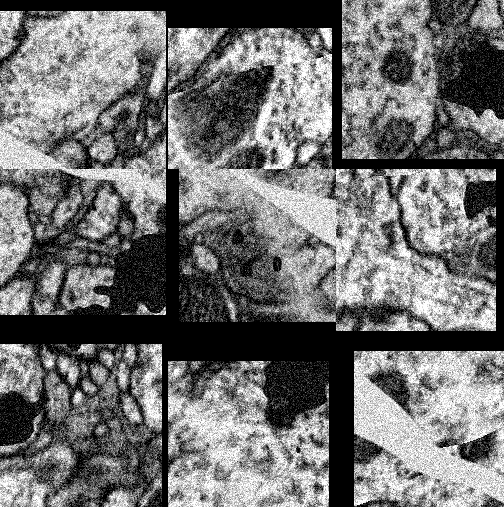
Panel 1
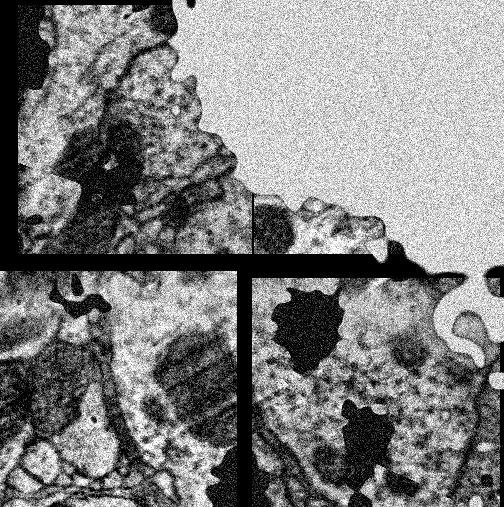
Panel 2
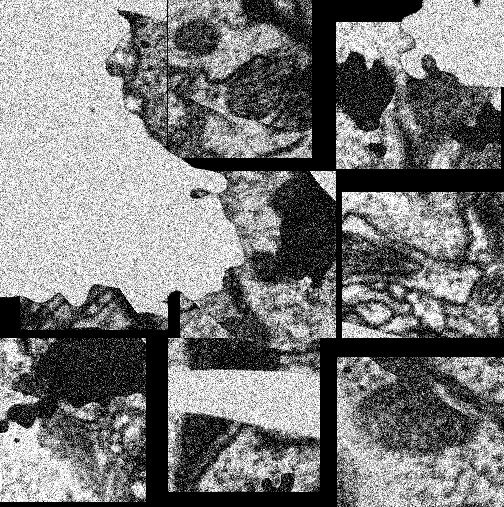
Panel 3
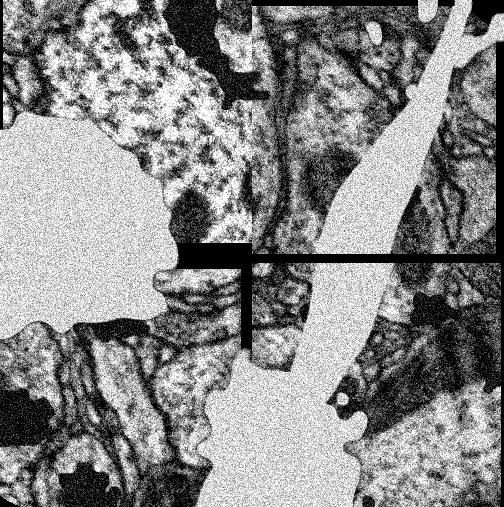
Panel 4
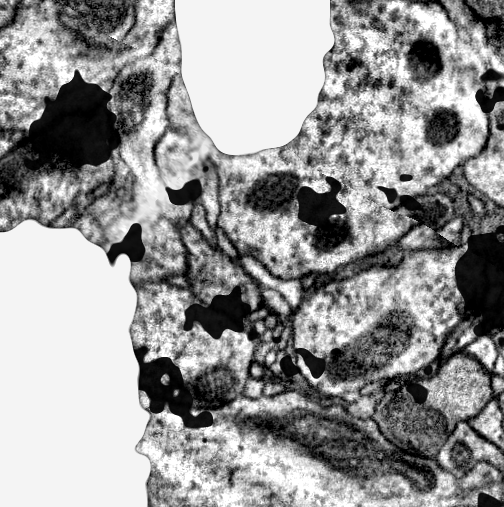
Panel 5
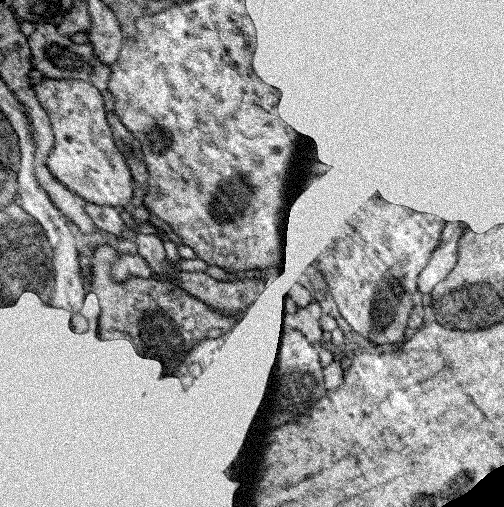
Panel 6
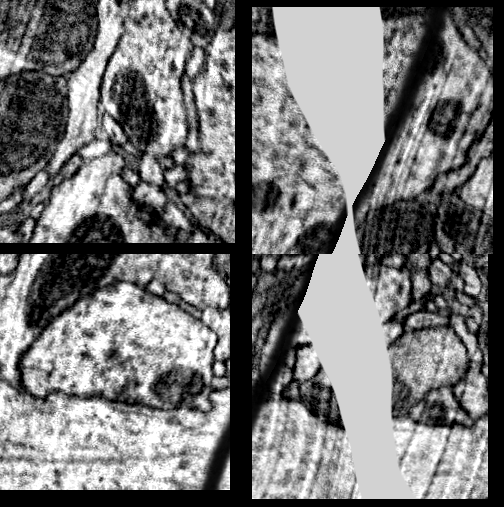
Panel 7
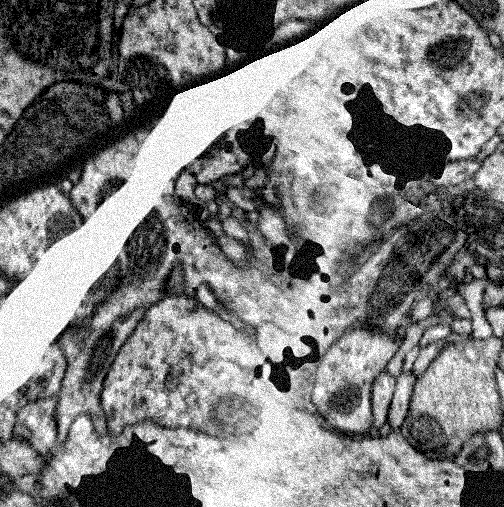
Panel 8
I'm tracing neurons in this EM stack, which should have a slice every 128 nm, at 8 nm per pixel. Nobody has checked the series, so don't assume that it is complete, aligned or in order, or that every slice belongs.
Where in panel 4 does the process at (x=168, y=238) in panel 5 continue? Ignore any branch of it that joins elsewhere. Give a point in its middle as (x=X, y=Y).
(x=150, y=346)

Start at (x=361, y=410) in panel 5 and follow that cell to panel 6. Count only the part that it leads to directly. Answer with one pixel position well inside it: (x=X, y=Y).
(x=418, y=317)

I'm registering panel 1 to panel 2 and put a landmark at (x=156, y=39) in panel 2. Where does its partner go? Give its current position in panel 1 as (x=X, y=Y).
(x=401, y=232)

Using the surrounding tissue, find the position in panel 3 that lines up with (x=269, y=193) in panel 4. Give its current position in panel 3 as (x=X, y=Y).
(x=265, y=309)

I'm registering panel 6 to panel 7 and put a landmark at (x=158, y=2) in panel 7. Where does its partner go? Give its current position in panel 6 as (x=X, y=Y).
(x=47, y=72)

